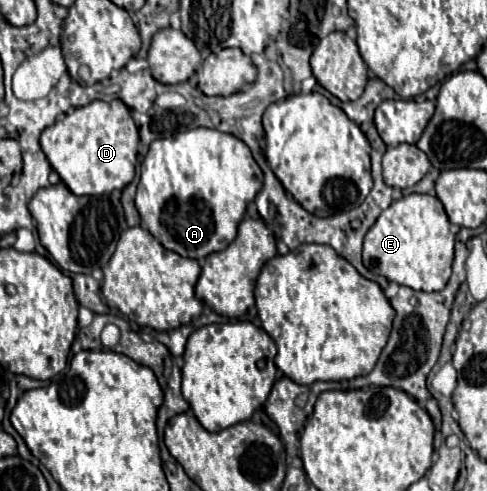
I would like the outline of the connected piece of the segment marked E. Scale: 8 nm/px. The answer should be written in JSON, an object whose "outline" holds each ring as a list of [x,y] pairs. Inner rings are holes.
{"outline":[[[411,193],[393,201],[375,221],[375,225],[367,231],[363,241],[363,265],[385,277],[387,281],[395,281],[399,285],[411,287],[413,291],[441,291],[449,277],[451,277],[451,263],[453,263],[453,243],[455,235],[451,233],[451,223],[445,215],[441,201],[435,195],[419,195]]]}

